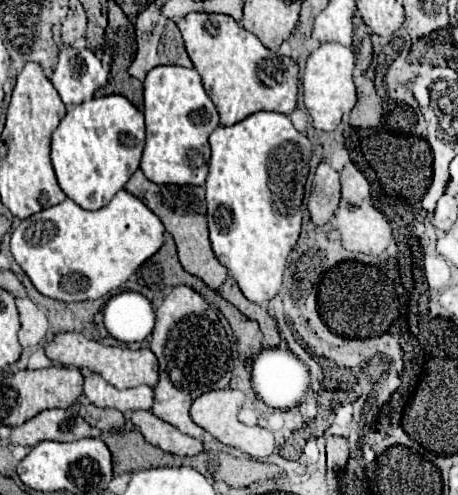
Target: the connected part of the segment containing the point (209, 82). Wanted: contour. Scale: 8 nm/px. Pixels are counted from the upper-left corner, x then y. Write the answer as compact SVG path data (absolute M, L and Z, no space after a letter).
M192 12L178 20L186 52L198 70L204 90L216 104L222 126L232 126L258 110L292 114L298 96L298 64L268 50L226 14Z

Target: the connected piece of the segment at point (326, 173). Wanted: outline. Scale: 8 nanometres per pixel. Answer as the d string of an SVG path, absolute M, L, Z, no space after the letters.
M322 162L312 180L312 192L308 196L308 212L314 226L328 224L340 204L340 180L338 172Z

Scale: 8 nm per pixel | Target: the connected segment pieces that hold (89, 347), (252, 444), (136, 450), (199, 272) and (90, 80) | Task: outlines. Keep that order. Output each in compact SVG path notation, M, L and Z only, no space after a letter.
M62 332L56 334L46 344L46 356L62 366L74 366L74 368L88 368L96 374L100 374L108 384L114 388L134 388L134 386L156 386L158 382L158 362L156 356L150 350L130 350L130 348L118 348L118 346L104 346L96 340L88 340L82 334L76 332Z
M224 388L224 390L212 390L206 392L202 396L198 396L190 408L190 416L192 420L204 428L206 432L210 432L216 440L220 440L226 446L234 446L246 454L250 454L252 458L266 458L274 452L274 436L270 430L260 428L260 426L244 426L238 420L238 410L244 404L244 394L240 390L232 390L232 388Z
M138 430L102 432L100 438L106 442L106 446L112 452L114 474L136 472L136 470L156 468L156 466L182 466L180 456L168 454L168 452L158 450L156 446L148 444Z
M136 170L132 178L124 186L126 192L134 194L140 198L164 224L166 232L172 234L176 248L178 248L178 258L180 264L186 272L192 276L198 276L206 286L212 290L218 290L222 282L228 276L228 270L216 260L210 240L208 240L208 228L206 228L206 202L204 202L204 188L200 186L158 186L142 174L142 170Z
M68 44L58 48L58 58L50 82L66 106L76 106L92 98L92 94L102 88L106 80L108 72L102 68L92 50L84 48L78 54L78 50Z

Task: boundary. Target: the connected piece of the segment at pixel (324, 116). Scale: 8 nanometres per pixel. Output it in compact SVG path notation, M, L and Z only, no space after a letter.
M322 44L308 56L306 70L302 76L304 106L312 116L312 126L322 132L332 132L340 123L348 123L350 110L356 104L356 88L352 82L354 54L342 44Z

